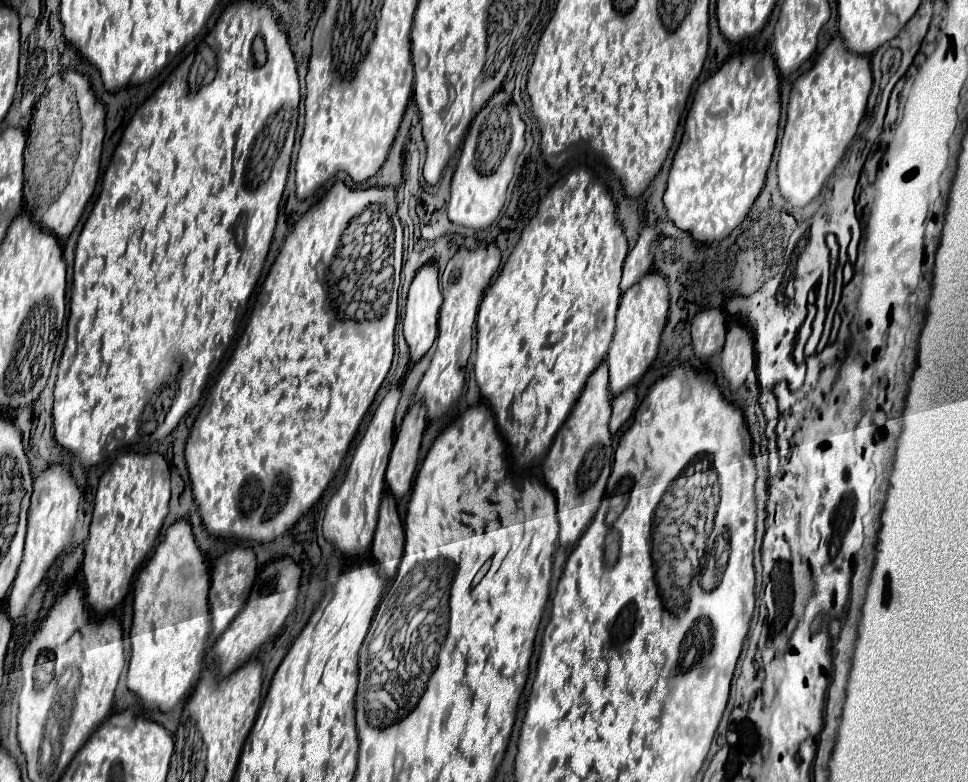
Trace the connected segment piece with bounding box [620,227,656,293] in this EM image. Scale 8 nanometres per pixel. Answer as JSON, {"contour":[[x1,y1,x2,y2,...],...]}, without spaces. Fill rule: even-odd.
{"contour":[[644,227,640,237,638,237,638,243,634,245,632,251,628,251,626,255,626,261,624,261,624,273,622,273,622,283,620,283,620,289,622,293,634,285,642,275,648,273,650,265,652,265,652,241,656,237,656,231,652,227]]}

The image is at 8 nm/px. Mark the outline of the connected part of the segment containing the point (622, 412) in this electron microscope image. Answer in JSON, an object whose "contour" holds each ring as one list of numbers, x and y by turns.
{"contour":[[630,387,626,393,620,393,612,399,612,419,610,419,610,431,616,433,634,413,636,407,636,391]]}

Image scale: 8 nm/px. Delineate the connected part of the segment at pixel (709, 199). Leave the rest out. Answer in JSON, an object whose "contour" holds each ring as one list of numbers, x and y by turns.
{"contour":[[732,57,712,77,708,77,694,93,694,101,684,125,684,135,668,175,664,207,674,225,682,231,688,231,696,241,726,239,746,219,748,209,752,207,752,203,756,201,758,193,764,187,766,171,778,135,780,103,774,105,772,95,768,109,750,109,750,93,754,85,756,85,756,63,748,57]]}

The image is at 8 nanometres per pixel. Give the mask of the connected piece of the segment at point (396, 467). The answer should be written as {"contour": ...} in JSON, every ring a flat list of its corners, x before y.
{"contour":[[414,403,410,405,410,409,402,419,394,449,390,453,390,463,386,469,388,489,398,499,404,497,412,487,424,429,426,429,426,409]]}

